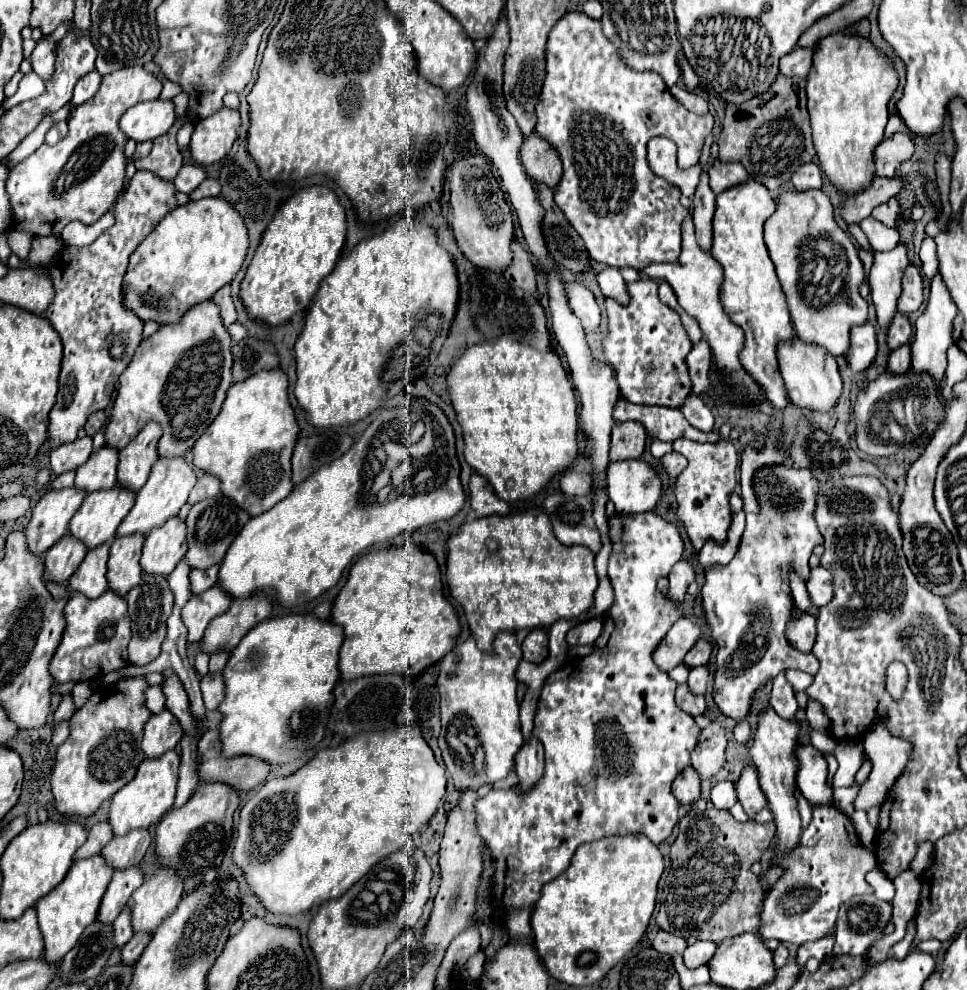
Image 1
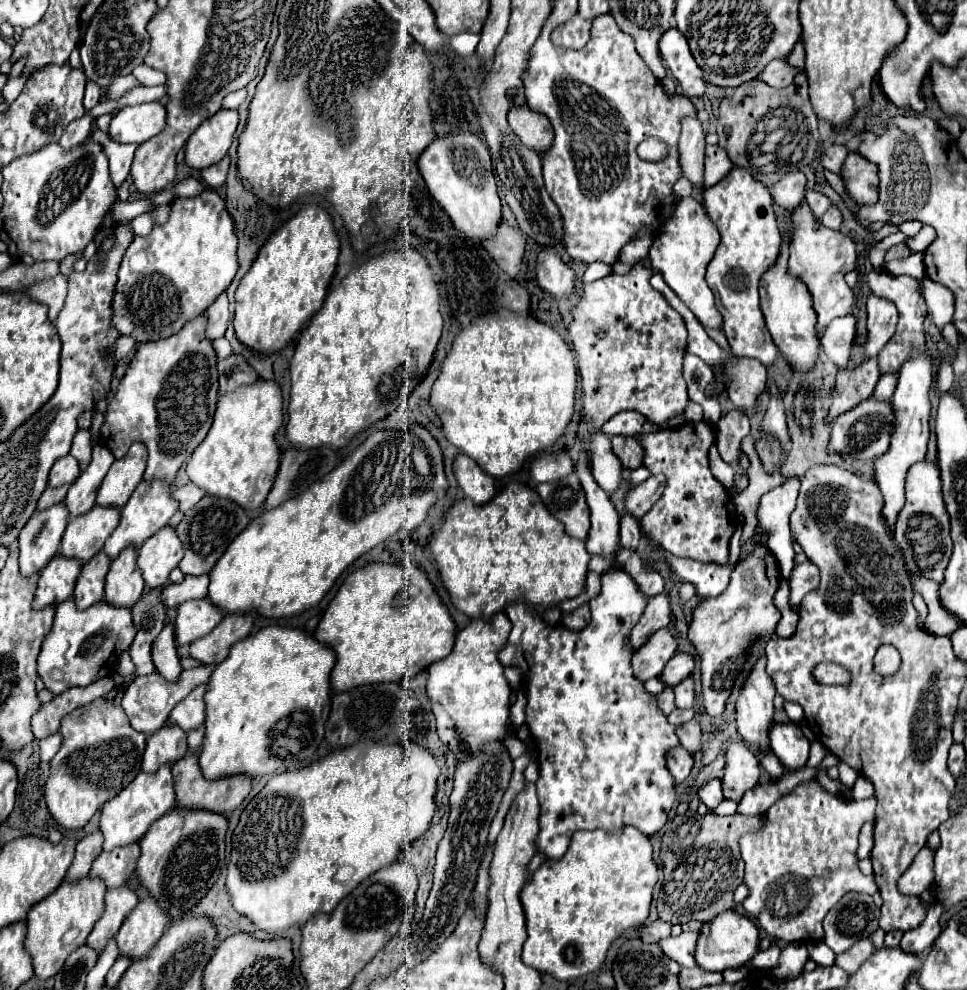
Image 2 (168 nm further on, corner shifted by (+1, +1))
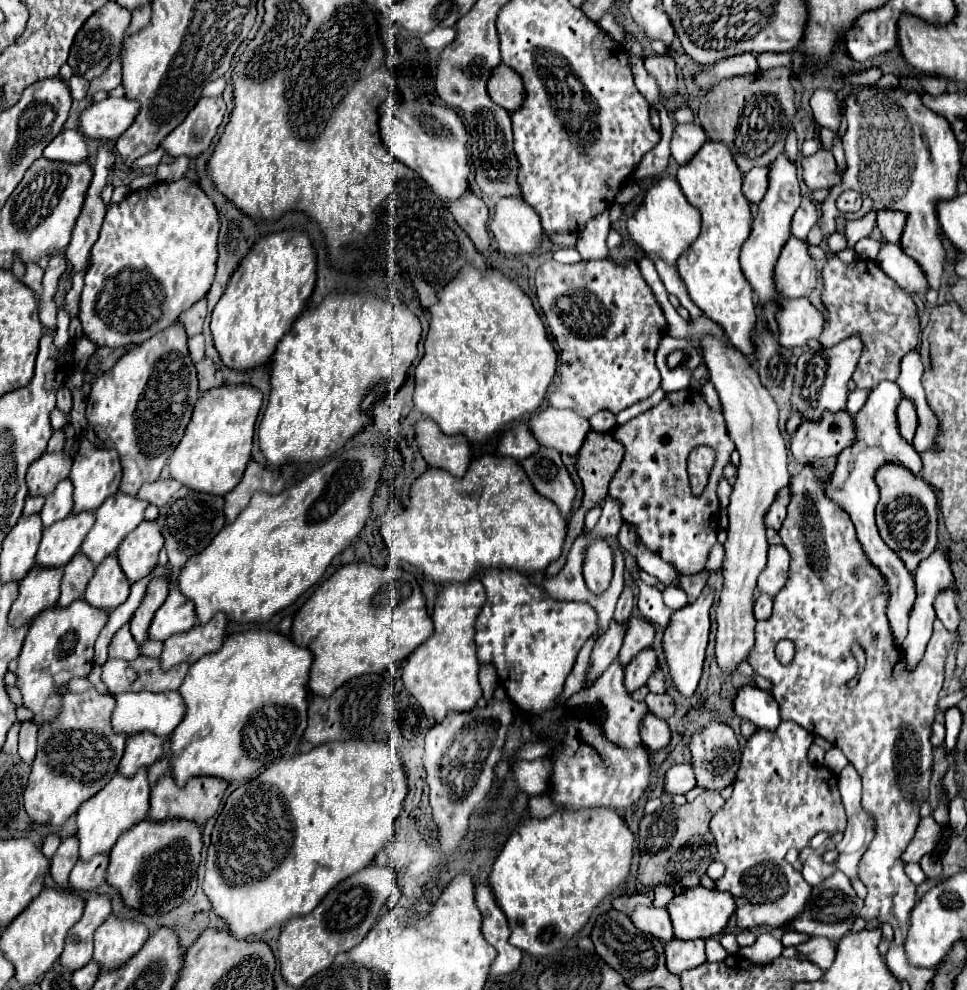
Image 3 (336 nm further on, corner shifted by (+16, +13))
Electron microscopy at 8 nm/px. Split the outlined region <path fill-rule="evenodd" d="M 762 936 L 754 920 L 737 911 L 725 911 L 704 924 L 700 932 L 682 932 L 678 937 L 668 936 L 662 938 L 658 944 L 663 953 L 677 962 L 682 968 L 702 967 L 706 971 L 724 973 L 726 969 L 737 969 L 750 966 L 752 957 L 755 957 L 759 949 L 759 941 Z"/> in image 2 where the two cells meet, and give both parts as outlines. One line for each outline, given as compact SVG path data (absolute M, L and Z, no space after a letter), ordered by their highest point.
M725 911L704 924L698 932L698 942L695 951L697 966L706 971L724 973L726 969L737 969L750 966L752 957L755 957L759 949L759 941L762 936L754 920L737 911Z
M682 932L678 937L662 938L658 944L663 953L677 962L682 968L696 967L695 951L698 942L698 933Z

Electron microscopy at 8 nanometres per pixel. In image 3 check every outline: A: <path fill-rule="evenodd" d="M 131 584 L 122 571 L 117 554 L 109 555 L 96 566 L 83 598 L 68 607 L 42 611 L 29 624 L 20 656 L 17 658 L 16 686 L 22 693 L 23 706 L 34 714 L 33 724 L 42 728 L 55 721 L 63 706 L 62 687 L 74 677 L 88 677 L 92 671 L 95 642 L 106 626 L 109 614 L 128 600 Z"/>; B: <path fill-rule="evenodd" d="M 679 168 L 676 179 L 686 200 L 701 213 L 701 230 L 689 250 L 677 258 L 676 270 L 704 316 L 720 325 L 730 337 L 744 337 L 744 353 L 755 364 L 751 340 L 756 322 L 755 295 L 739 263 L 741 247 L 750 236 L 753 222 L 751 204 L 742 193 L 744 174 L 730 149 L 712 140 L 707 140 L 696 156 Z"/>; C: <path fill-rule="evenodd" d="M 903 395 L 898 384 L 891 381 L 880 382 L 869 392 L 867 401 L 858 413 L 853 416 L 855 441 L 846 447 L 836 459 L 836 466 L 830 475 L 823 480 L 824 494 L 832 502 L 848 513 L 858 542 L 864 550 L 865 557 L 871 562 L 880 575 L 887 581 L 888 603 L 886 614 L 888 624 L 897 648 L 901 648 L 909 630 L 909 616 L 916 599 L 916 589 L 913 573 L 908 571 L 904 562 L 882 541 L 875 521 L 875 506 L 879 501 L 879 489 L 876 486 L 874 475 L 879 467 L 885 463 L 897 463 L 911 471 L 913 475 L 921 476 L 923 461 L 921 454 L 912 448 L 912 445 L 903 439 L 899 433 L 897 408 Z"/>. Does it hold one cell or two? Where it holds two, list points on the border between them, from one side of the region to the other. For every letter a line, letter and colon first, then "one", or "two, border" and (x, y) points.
A: two, border (82, 598), (95, 607), (108, 614)
B: one
C: one

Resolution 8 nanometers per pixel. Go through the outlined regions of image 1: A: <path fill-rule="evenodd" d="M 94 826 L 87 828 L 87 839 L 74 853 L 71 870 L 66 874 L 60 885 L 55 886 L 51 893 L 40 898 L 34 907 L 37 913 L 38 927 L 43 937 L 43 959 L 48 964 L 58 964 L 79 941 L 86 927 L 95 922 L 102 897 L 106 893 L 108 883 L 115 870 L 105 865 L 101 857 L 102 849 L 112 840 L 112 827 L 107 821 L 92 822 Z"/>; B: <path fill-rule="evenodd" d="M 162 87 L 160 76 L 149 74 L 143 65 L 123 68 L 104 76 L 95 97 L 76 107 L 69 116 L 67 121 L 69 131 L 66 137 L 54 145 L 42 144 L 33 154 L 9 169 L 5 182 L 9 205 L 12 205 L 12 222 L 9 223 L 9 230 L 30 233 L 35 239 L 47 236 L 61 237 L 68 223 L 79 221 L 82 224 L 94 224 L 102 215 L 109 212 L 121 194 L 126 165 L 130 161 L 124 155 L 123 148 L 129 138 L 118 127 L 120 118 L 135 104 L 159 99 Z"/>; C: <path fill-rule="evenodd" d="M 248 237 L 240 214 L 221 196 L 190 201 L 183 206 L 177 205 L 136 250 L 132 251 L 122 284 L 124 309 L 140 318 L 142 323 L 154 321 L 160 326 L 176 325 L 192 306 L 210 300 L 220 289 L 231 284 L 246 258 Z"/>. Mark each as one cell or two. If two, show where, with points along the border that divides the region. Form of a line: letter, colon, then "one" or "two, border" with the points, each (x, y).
A: two, border (100, 855), (96, 854), (73, 861)
B: one
C: one

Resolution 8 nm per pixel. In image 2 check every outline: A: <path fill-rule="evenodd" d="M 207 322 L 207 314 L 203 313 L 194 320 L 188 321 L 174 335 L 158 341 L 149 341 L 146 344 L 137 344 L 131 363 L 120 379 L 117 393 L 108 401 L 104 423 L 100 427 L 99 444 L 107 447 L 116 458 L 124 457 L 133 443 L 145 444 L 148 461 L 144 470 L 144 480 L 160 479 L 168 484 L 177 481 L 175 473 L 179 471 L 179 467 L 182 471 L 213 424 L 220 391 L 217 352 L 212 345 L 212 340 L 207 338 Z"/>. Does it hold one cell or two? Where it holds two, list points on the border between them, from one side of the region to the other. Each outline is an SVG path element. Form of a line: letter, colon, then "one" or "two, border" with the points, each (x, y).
A: one

